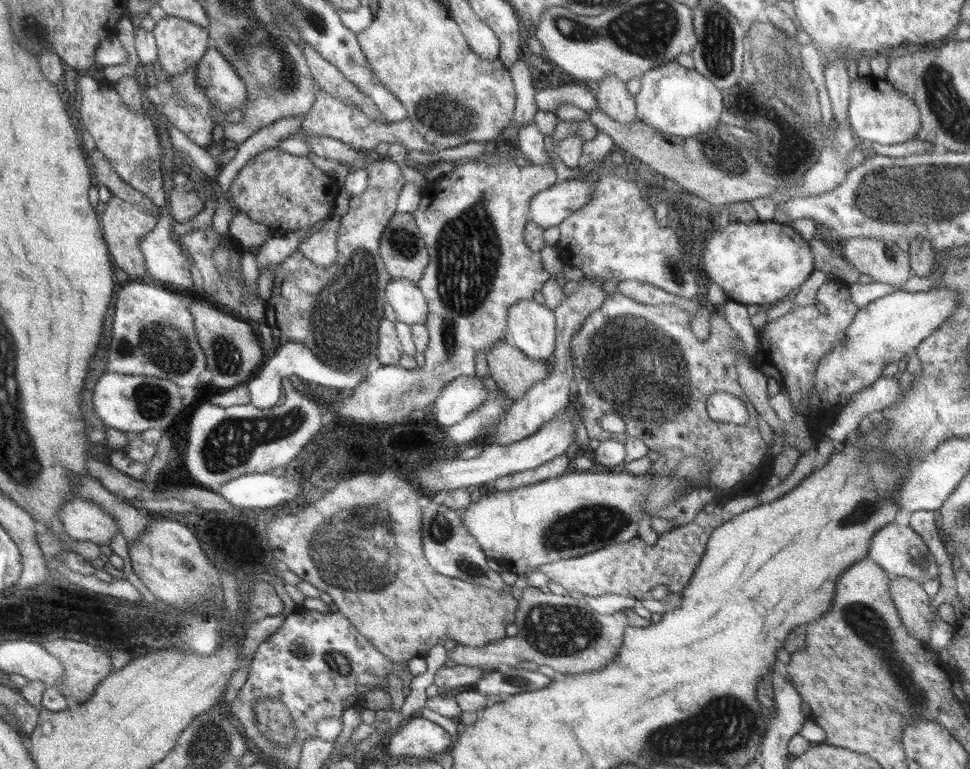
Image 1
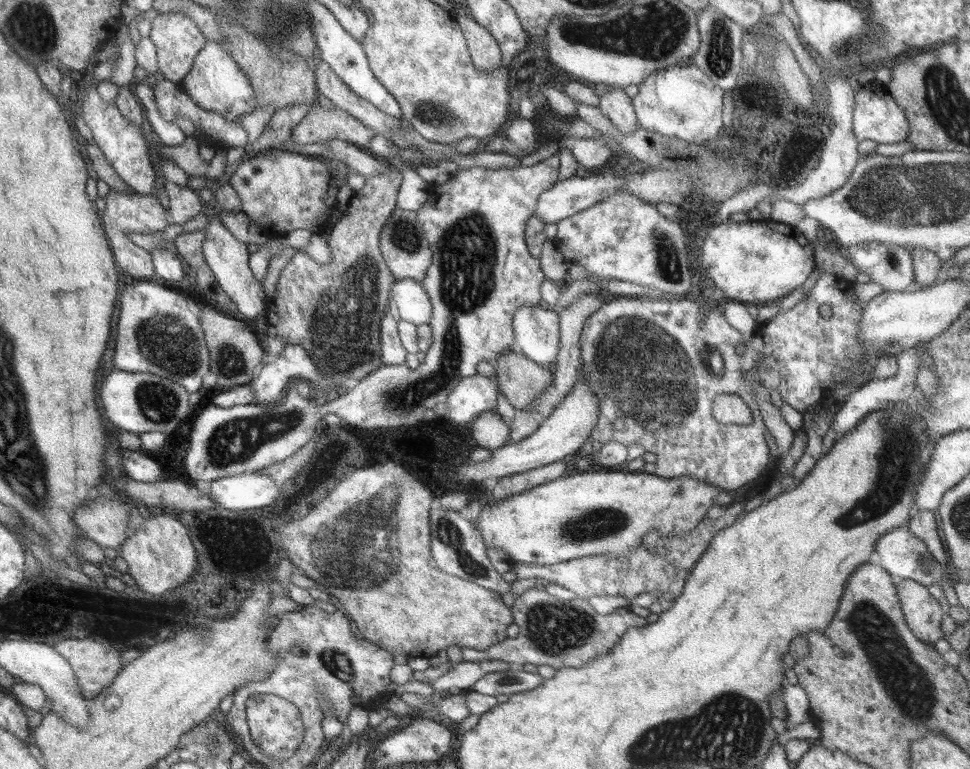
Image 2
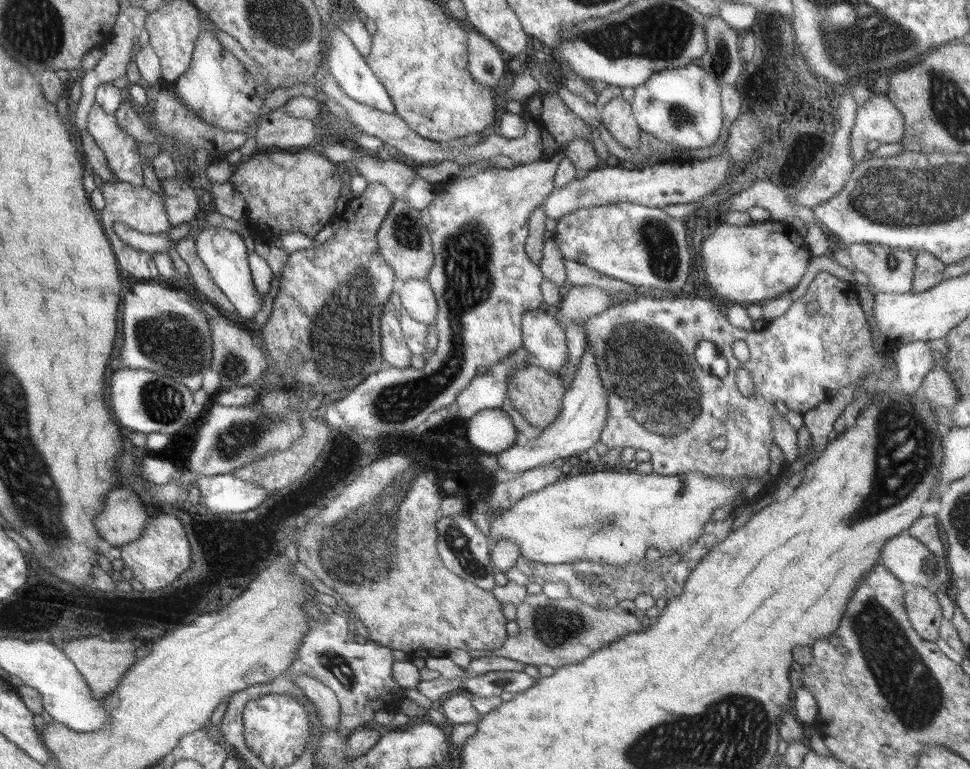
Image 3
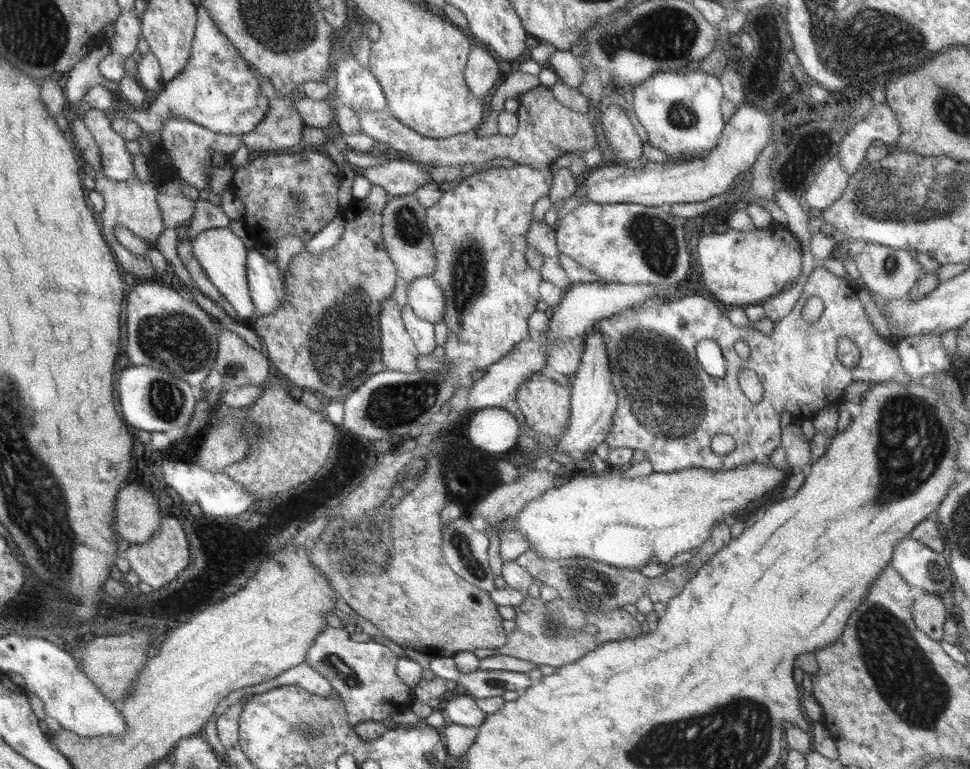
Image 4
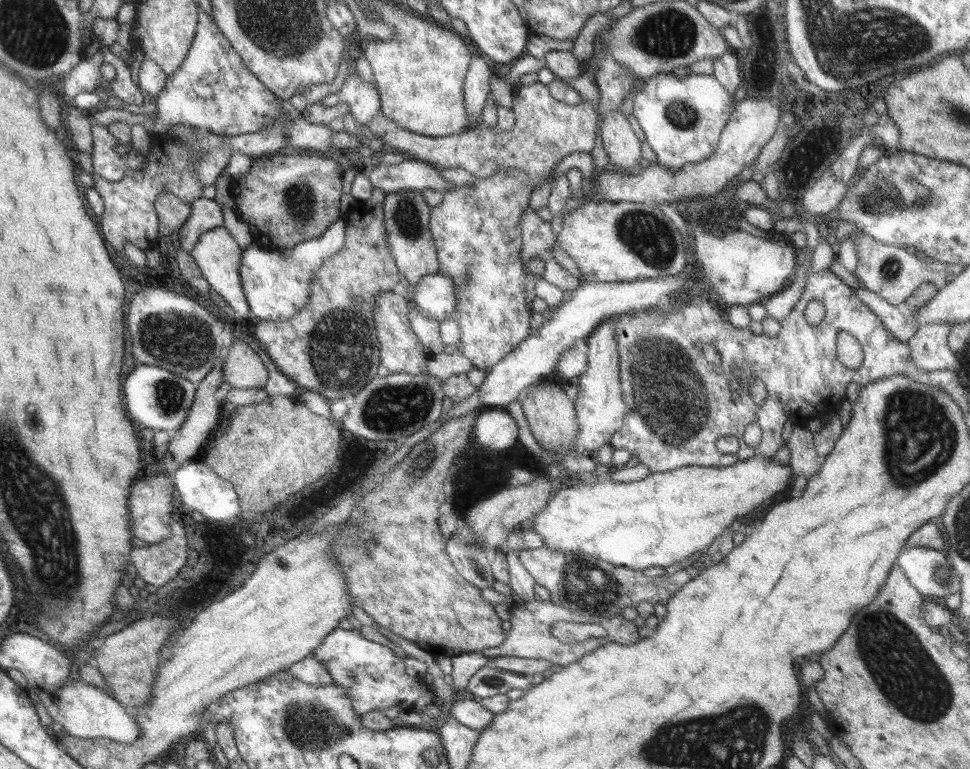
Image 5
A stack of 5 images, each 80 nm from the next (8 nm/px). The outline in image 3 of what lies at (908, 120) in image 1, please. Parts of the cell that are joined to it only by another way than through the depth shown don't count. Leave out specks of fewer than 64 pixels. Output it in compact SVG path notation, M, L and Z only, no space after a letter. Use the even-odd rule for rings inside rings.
M870 94L870 99L857 110L852 127L850 154L855 164L866 158L866 144L878 140L882 144L899 143L904 136L902 113L886 94Z

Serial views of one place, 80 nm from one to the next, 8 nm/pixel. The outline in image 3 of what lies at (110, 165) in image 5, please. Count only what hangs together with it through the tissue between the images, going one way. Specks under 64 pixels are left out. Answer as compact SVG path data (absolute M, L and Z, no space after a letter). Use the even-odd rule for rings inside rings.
M95 102L88 113L85 129L103 150L108 166L118 181L144 187L140 164L147 160L136 152L134 137L121 129L116 116L106 113Z

